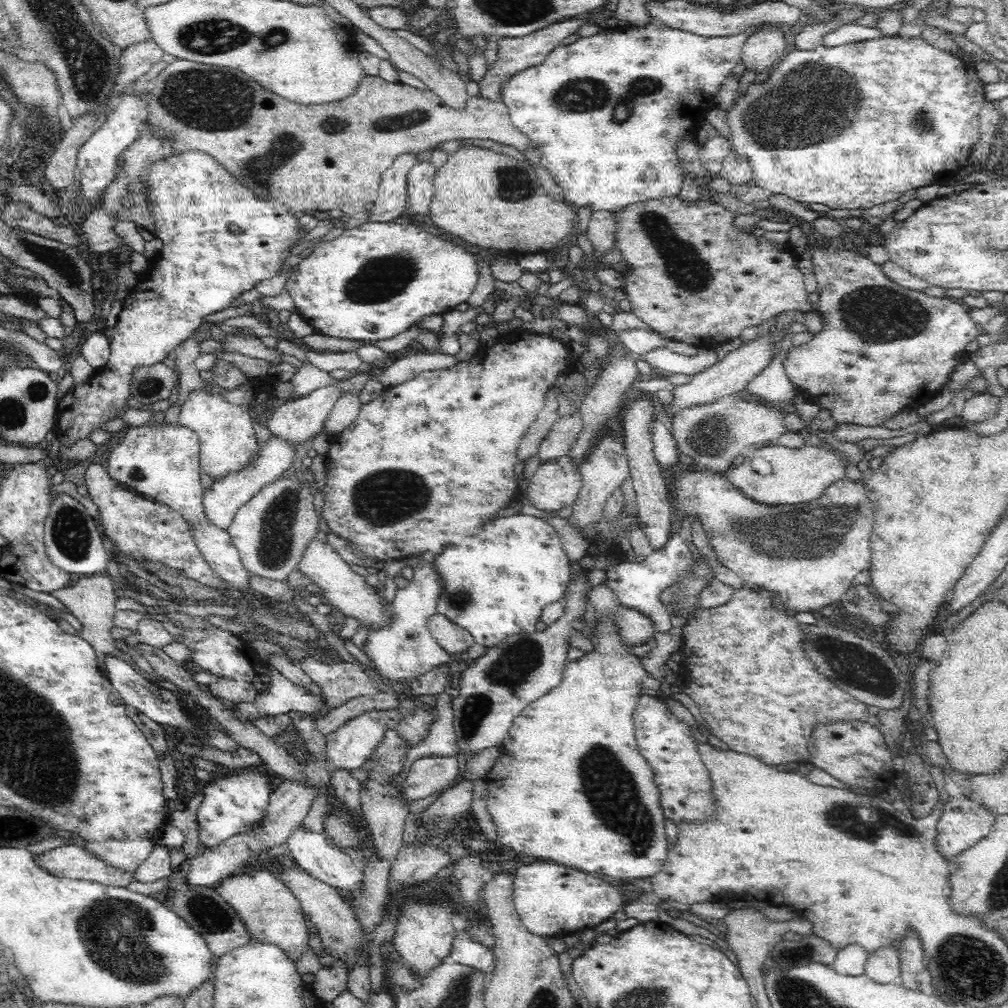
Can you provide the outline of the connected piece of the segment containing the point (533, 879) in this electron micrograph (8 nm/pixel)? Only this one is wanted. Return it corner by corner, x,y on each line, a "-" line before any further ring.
537,861
534,864
526,864
526,866
516,868
512,885
513,903
522,924
531,934
543,938
564,938
589,928
601,930
606,925
612,924
612,914
616,910
620,910
620,904
622,904
619,892
604,879
553,862
540,863

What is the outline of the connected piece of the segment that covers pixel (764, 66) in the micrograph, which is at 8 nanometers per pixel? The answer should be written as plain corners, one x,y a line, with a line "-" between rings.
768,24
759,28
746,39
741,52
741,61
746,70
758,74
776,65
786,50
786,32
782,25

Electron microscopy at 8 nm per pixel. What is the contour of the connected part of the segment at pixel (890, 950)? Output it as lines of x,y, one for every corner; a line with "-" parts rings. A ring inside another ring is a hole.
897,945
879,946
872,951
865,964
865,975
878,984
899,982
901,968

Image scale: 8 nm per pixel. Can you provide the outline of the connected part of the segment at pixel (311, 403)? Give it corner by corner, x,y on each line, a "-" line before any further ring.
322,386
304,396
284,401
266,416
266,428
298,446
322,430
340,396
342,390
338,386

